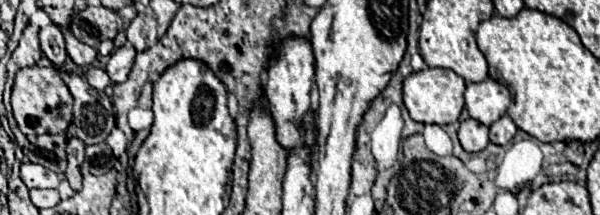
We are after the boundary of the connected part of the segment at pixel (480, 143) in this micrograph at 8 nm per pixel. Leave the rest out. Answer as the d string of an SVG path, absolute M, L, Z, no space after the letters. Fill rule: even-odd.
M467 118L461 122L459 128L459 142L467 152L481 152L489 144L489 128L483 126L481 122Z

